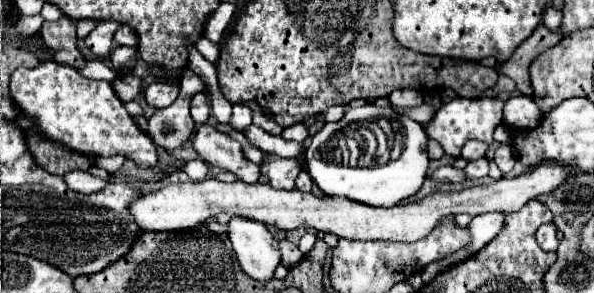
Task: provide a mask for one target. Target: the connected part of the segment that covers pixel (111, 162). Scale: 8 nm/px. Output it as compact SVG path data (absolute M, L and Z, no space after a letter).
M116 155L112 157L100 157L94 160L94 166L108 170L110 174L114 174L116 170L120 170L124 164L124 156Z

